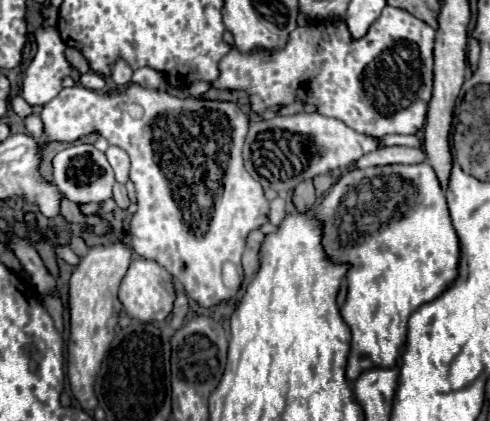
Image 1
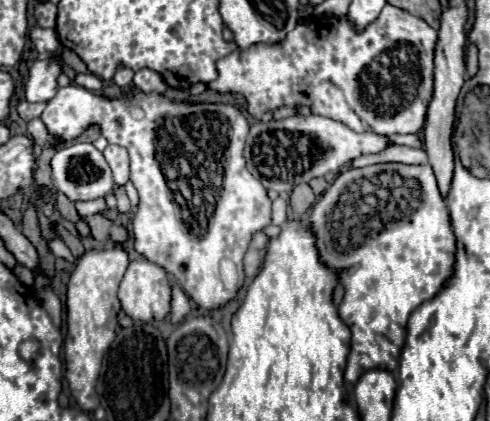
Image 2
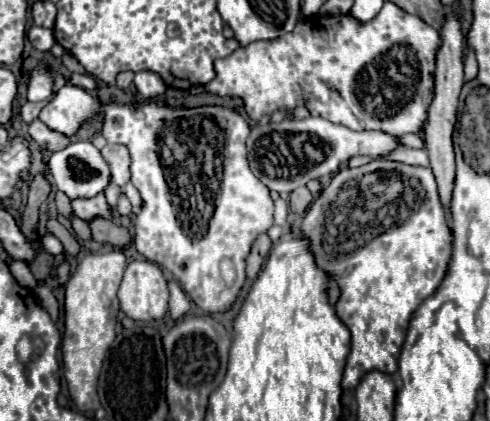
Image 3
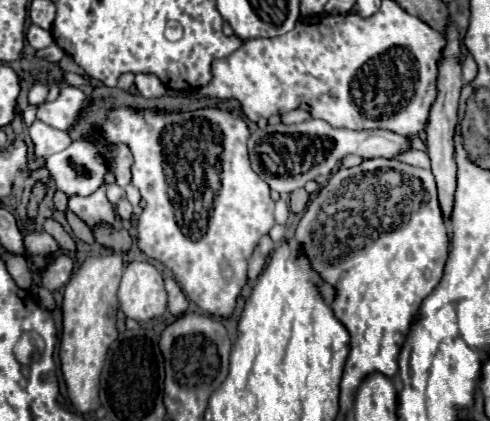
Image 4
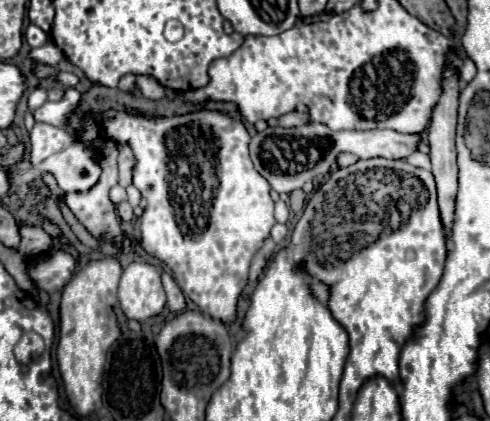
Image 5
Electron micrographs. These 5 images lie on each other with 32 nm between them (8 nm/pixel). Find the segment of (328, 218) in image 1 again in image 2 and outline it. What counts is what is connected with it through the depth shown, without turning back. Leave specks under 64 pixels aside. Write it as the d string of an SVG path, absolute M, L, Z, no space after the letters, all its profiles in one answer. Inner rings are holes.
M372 164L372 166L366 166L366 168L350 168L350 170L344 170L334 182L332 186L324 192L324 196L314 204L312 208L312 214L310 214L310 224L318 236L318 250L320 250L320 258L324 264L328 264L330 268L338 268L342 270L340 272L340 282L344 284L346 288L346 294L344 294L344 300L342 304L338 306L338 314L340 318L348 324L348 328L352 330L352 350L348 354L348 366L346 366L346 372L344 372L344 380L346 384L354 384L366 370L372 370L372 368L380 368L380 370L396 370L398 368L398 358L400 358L400 352L402 352L402 346L404 346L404 340L406 340L406 324L408 324L408 318L412 314L412 310L416 310L422 302L434 298L442 288L444 284L452 278L452 272L454 272L454 262L456 262L456 236L452 232L452 226L450 226L450 214L448 214L448 206L446 206L446 200L444 196L440 194L438 190L438 184L436 184L436 176L432 172L432 166L430 164L422 164L422 166L406 166L406 164Z

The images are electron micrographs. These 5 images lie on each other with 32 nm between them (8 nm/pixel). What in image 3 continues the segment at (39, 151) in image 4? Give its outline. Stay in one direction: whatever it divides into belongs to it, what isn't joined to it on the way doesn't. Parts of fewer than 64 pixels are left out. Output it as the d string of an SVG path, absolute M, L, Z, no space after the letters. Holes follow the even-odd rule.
M38 118L32 120L32 124L28 126L30 136L42 146L42 150L50 150L50 152L58 152L62 148L66 148L70 144L70 140L62 134L54 134L44 122L40 122Z

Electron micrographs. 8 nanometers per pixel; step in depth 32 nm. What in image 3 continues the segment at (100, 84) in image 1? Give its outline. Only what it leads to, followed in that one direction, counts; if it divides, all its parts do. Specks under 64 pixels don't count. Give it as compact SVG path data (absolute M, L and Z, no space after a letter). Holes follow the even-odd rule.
M72 74L70 82L72 82L74 86L86 88L86 90L90 90L90 92L96 92L96 90L98 90L98 82L96 82L96 78L90 76L90 74Z

